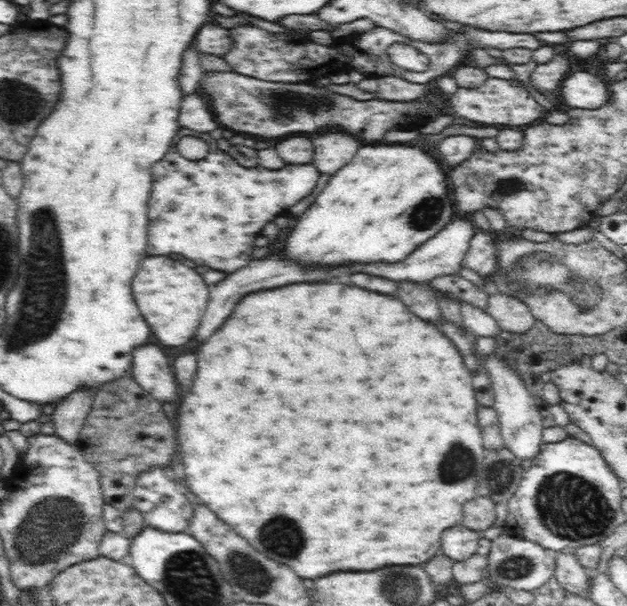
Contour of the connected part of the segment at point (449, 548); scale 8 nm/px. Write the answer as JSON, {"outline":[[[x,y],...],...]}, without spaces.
{"outline":[[[455,525],[442,533],[440,553],[454,559],[463,561],[475,554],[479,545],[479,532],[468,527]]]}

